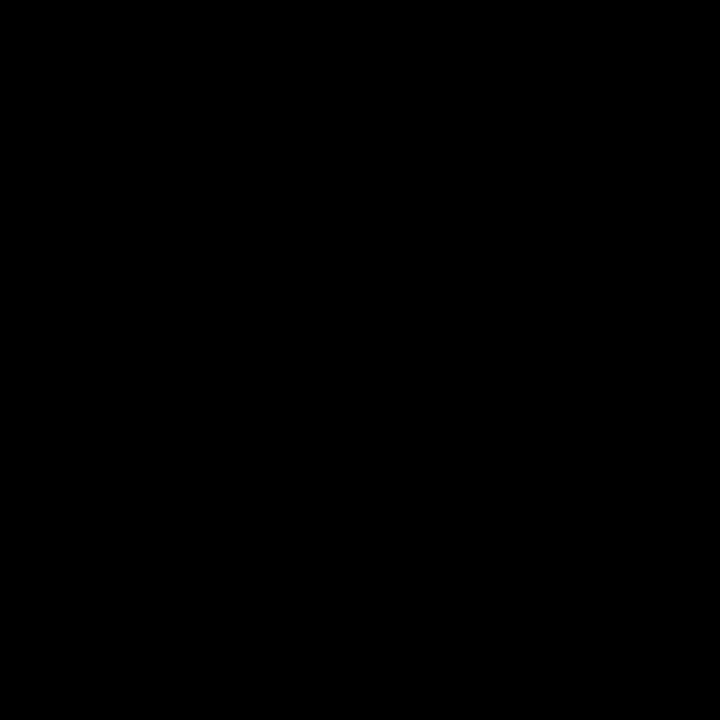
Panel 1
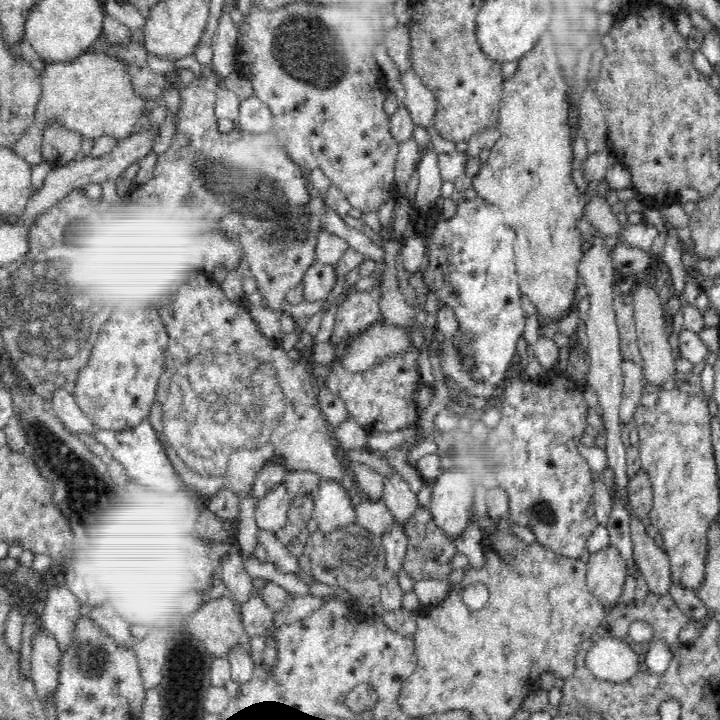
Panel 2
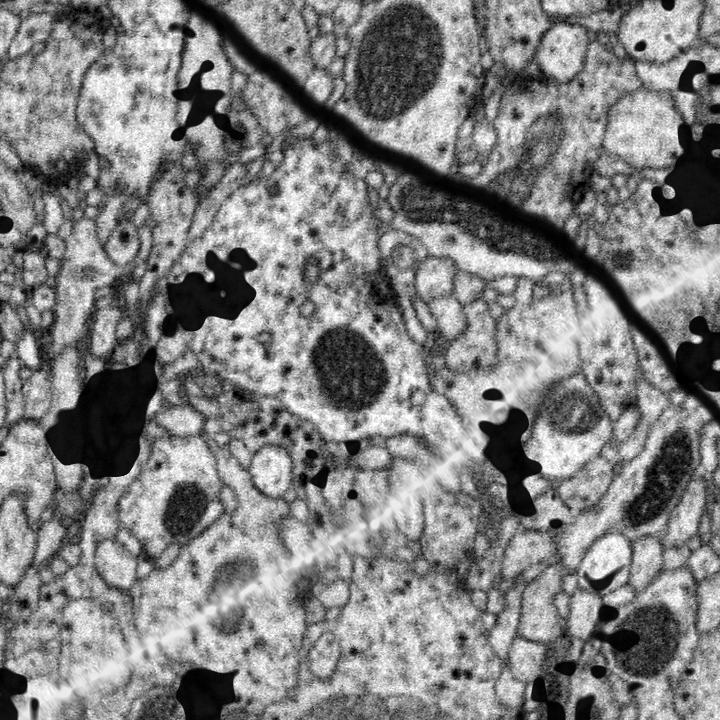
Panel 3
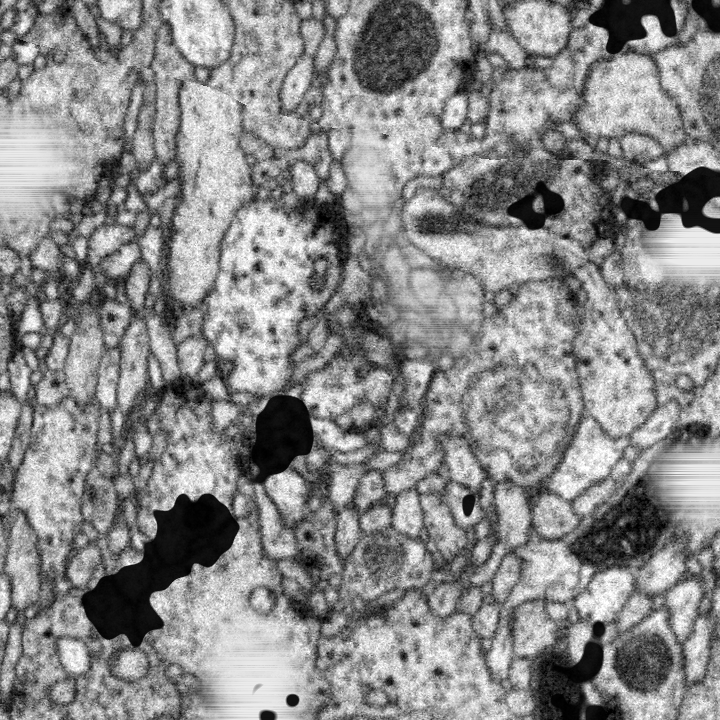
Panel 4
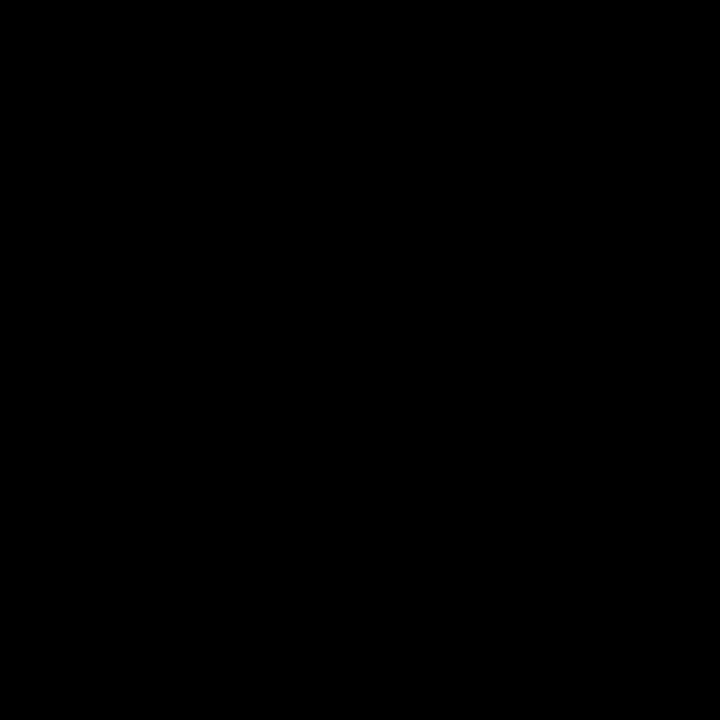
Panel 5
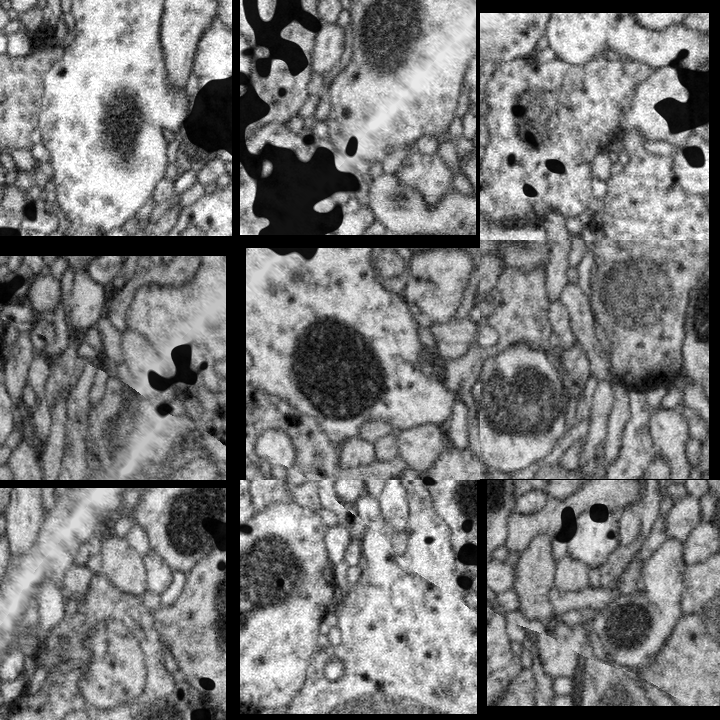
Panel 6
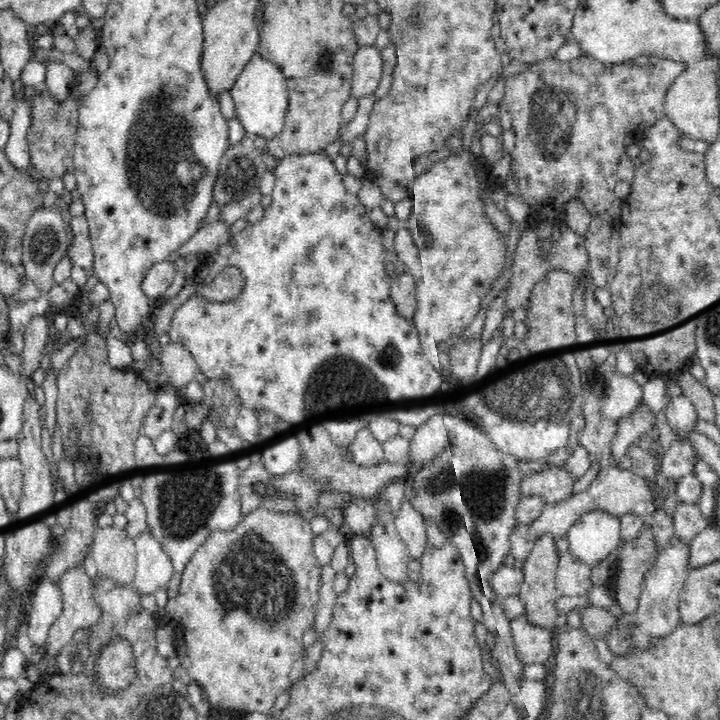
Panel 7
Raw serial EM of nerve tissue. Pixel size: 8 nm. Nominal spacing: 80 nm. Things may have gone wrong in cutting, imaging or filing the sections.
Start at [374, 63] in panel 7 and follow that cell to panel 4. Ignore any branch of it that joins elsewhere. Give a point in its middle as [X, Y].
[298, 81]

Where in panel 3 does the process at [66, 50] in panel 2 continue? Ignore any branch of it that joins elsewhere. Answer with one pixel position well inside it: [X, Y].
[651, 29]

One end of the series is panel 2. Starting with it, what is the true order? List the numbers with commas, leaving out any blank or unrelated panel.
2, 4, 3, 6, 7

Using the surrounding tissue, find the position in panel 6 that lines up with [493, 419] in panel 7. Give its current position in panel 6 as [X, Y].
[480, 434]

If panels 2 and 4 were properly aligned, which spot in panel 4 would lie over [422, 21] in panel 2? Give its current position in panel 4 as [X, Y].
[280, 18]

